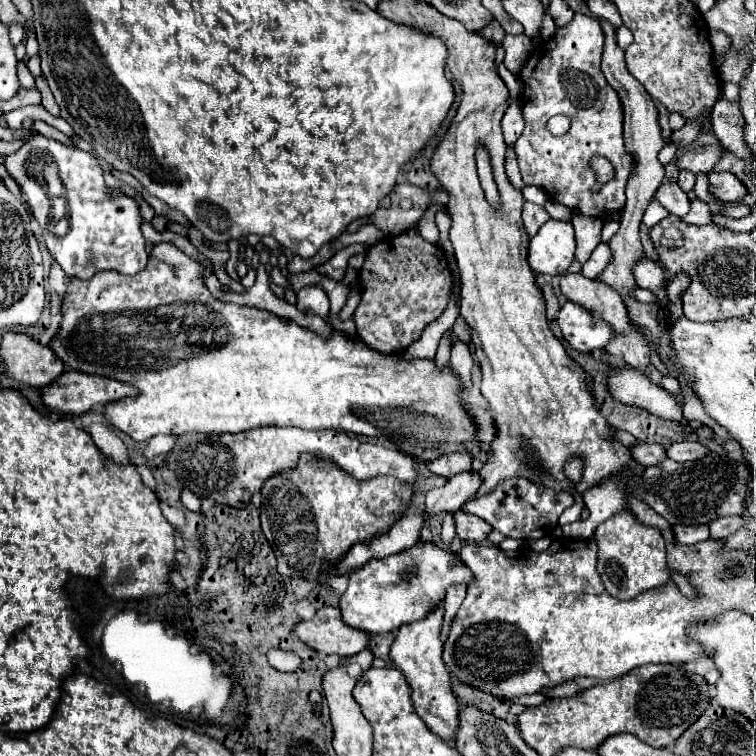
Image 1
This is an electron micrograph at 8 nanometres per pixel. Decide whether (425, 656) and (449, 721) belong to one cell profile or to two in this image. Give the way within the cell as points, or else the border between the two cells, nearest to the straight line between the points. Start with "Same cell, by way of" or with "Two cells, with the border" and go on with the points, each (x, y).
Same cell, by way of (436, 663)

